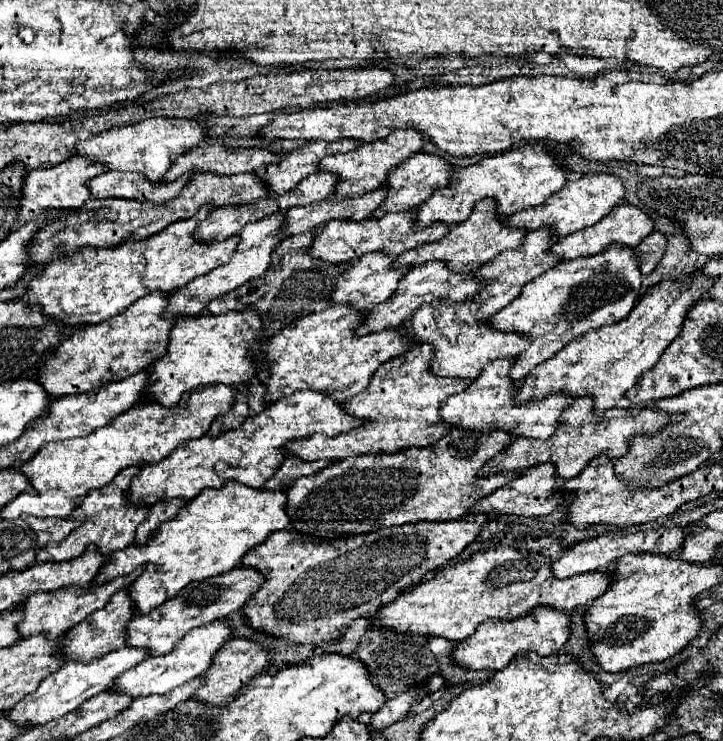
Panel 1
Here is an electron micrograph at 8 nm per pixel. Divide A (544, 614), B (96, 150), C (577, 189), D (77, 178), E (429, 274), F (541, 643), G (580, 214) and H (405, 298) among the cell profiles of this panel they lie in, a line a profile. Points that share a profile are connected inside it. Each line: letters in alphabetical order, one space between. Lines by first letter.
A F
B
C G
D
E H

